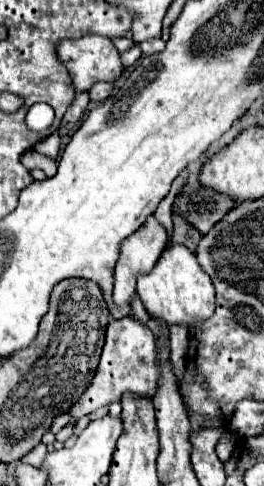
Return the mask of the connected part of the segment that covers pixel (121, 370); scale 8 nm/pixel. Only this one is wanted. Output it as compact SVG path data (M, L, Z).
M132 318L112 320L106 330L106 342L104 342L104 350L102 350L94 380L90 382L88 390L82 392L82 398L78 398L78 402L74 402L72 410L68 410L70 422L56 434L56 440L66 442L74 434L74 426L82 416L86 416L102 406L110 406L112 402L120 402L124 392L136 392L140 396L154 396L156 386L158 386L156 342L154 342L154 334L150 332L150 328L144 324L138 324Z

